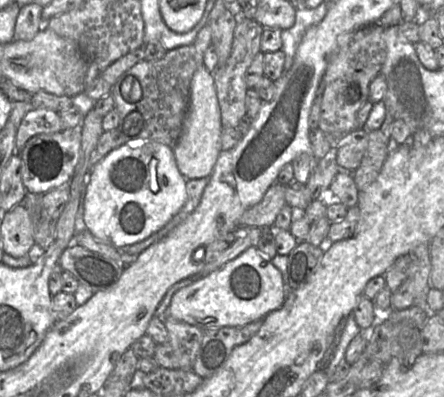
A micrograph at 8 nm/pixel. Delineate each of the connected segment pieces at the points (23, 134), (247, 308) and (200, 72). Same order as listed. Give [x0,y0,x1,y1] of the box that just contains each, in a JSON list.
[[16,108,64,153],[167,247,285,330],[173,65,222,179]]

